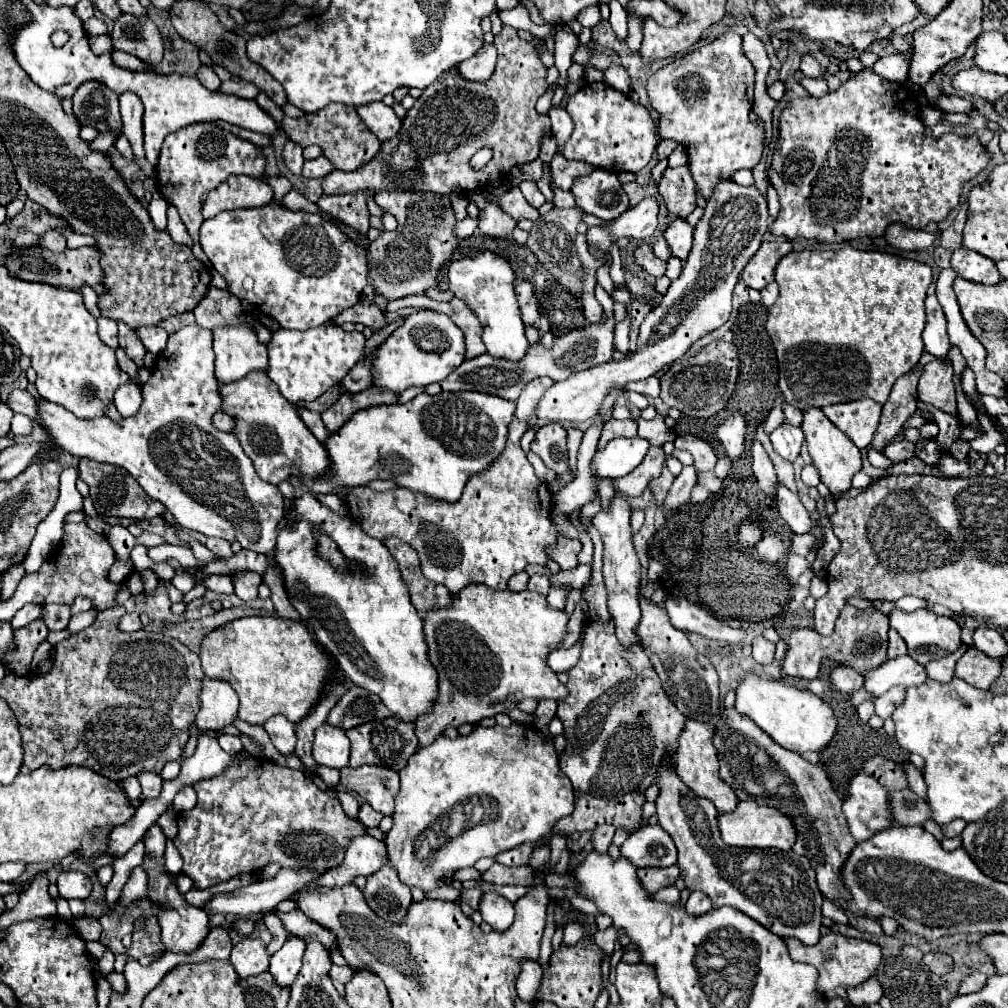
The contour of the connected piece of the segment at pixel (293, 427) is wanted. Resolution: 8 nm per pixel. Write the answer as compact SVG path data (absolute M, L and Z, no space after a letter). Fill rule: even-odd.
M251 372L235 384L219 384L223 396L223 412L235 420L233 434L241 442L245 454L253 460L255 472L269 484L279 484L289 474L305 474L309 478L327 472L329 456L323 444L309 432L291 402L279 396L279 388L265 372Z

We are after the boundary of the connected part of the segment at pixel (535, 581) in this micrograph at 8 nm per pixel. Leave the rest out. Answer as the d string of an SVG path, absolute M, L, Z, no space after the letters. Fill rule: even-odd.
M535 574L529 578L529 590L535 590L543 596L547 596L549 592L549 578L547 576L541 576L541 574Z

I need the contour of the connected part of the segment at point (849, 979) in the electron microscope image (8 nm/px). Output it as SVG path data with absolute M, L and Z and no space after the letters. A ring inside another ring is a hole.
M833 932L821 936L815 946L801 944L801 940L791 940L791 936L785 940L785 944L787 944L791 960L807 962L817 968L817 972L819 972L817 988L819 988L819 994L823 994L825 998L839 998L839 996L847 998L845 990L849 986L857 986L859 982L873 976L877 966L881 964L881 948L877 944L867 942L867 940L847 938L841 934L833 934Z

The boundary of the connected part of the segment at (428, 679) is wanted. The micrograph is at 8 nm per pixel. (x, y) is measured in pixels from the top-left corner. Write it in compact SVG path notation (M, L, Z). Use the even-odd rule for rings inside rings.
M309 492L295 500L295 510L297 510L299 522L295 522L291 530L283 528L279 532L277 546L271 554L275 566L283 574L283 586L293 608L299 612L301 620L313 628L317 642L321 642L337 658L341 670L345 672L347 678L351 678L355 686L361 686L369 690L371 694L377 694L383 700L383 704L391 712L395 712L395 716L399 716L399 720L413 722L419 714L429 712L433 708L433 702L437 696L437 674L435 674L435 668L427 660L423 620L409 600L409 590L401 578L395 558L391 556L391 552L385 548L381 540L367 536L359 528L357 520L339 516L333 510L329 512L329 508L323 506ZM315 532L327 534L341 550L345 562L353 562L357 570L355 572L339 570L329 560L323 560L317 552L319 542L313 536ZM313 560L315 560L315 570L307 570L313 564Z

